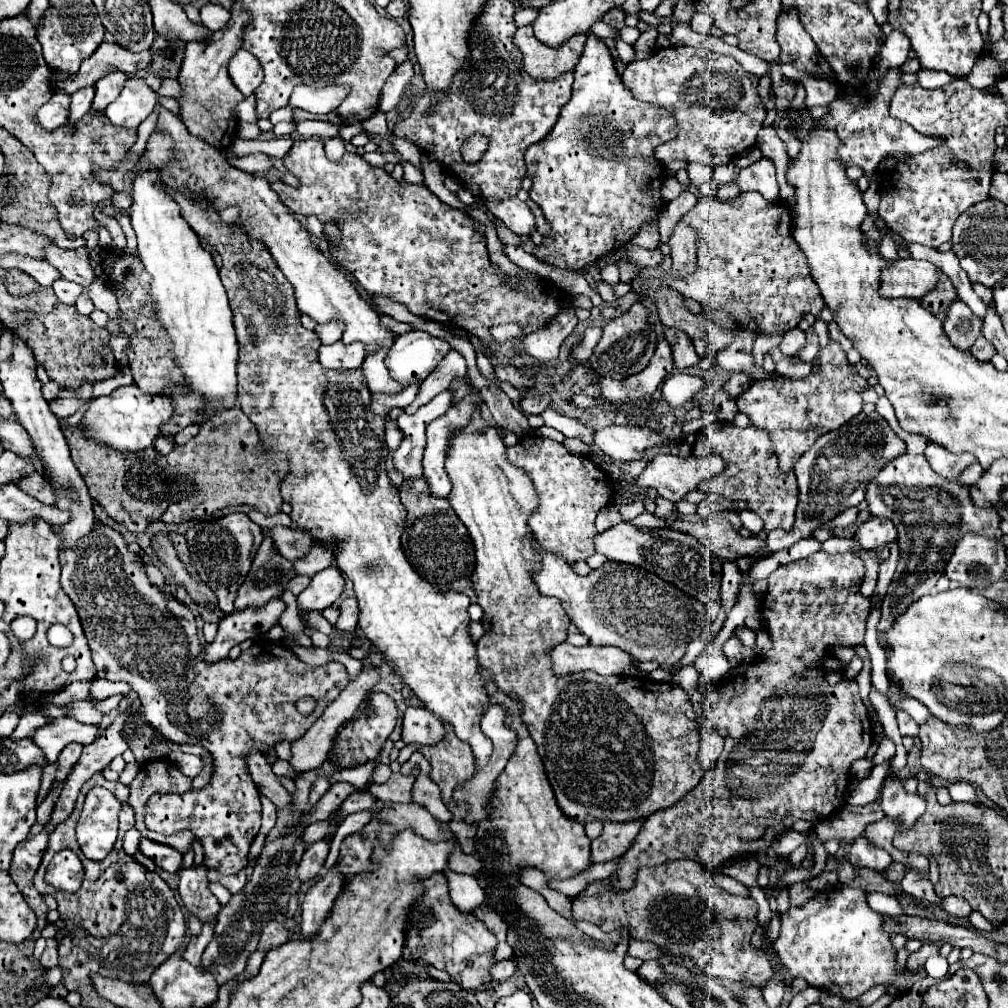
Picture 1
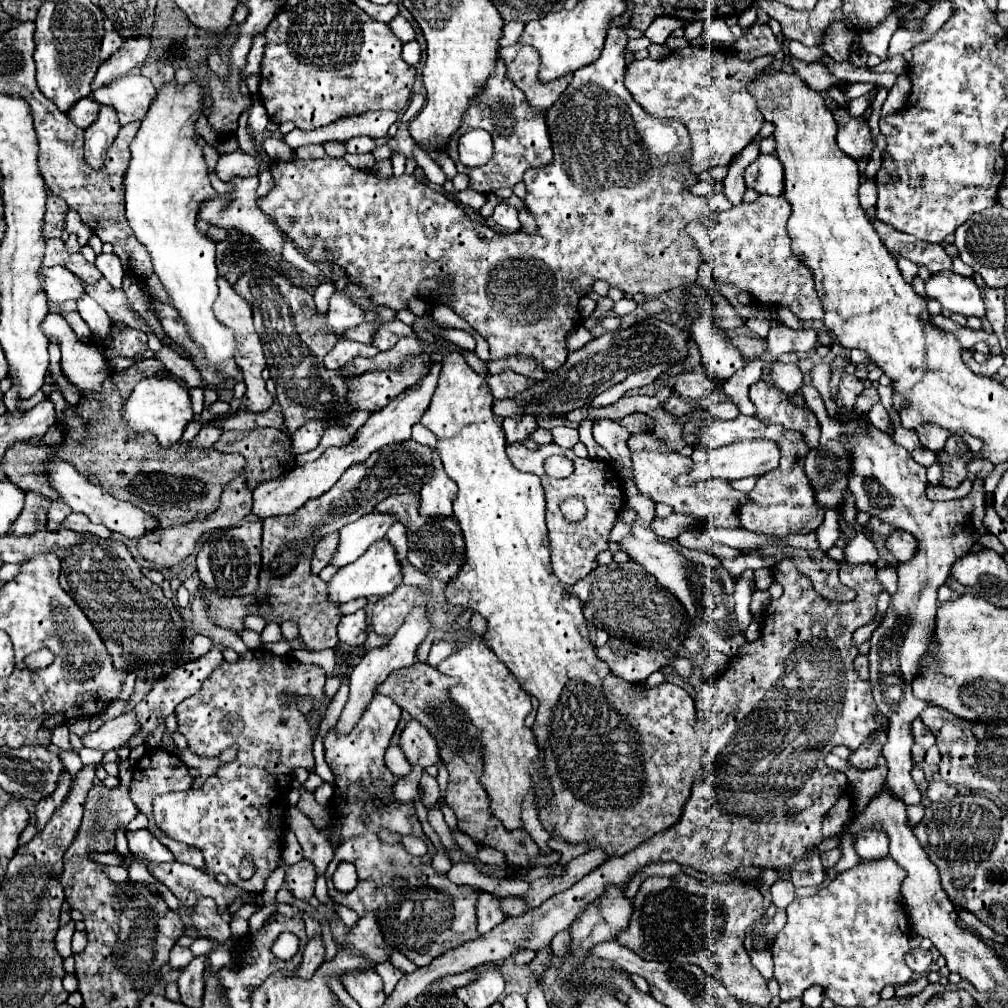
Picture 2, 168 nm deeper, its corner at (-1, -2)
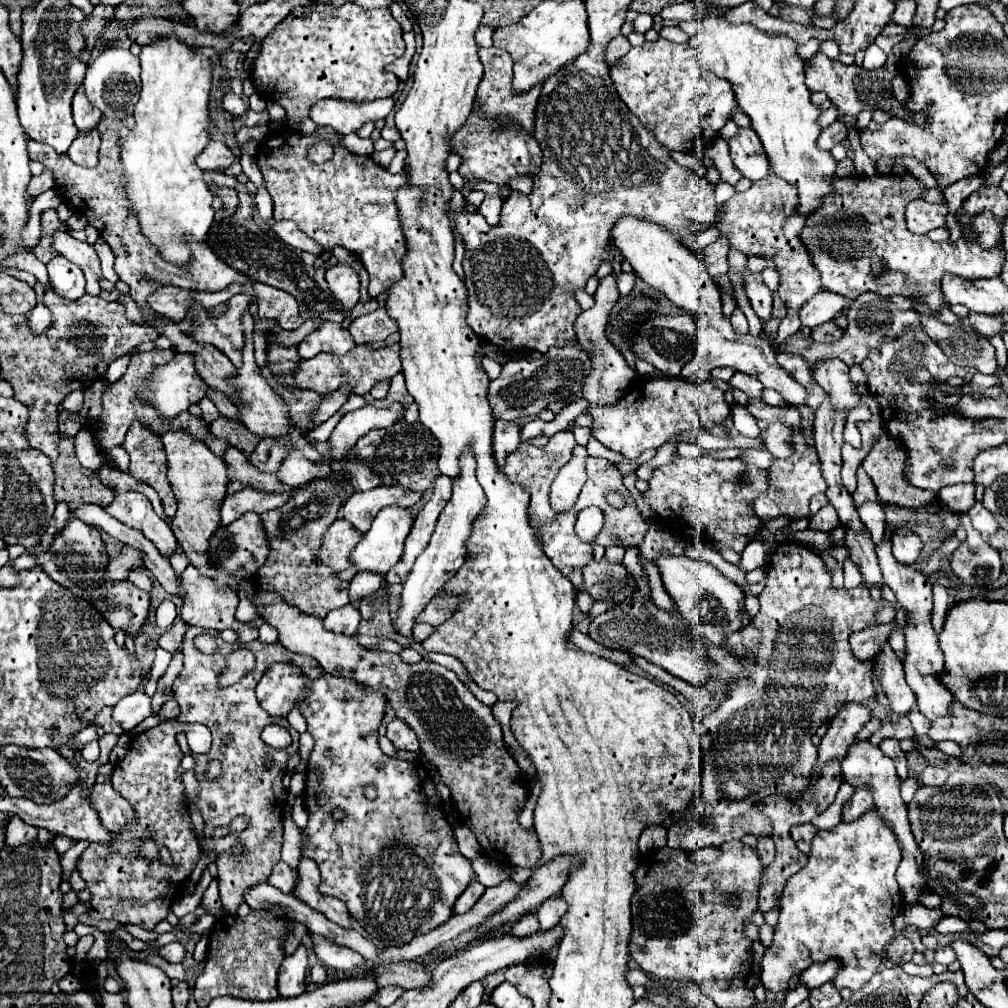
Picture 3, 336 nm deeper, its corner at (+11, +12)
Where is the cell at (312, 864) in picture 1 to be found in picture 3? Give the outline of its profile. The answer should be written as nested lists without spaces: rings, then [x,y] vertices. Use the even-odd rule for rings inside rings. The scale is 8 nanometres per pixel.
[[[279,862],[279,864],[275,864],[271,876],[267,878],[267,884],[279,888],[283,894],[289,894],[295,886],[295,878],[297,878],[297,874],[285,862]]]

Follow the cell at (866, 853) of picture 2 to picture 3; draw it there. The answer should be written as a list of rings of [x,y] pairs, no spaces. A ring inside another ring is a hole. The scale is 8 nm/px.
[[[855,788],[853,796],[845,802],[843,806],[843,822],[853,822],[857,820],[861,814],[865,814],[867,810],[873,810],[873,798],[869,790],[863,788]]]

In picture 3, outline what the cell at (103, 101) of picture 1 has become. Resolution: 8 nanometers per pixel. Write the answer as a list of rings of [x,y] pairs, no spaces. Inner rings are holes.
[[[91,130],[87,134],[77,136],[77,140],[71,144],[67,156],[85,168],[95,168],[97,166],[97,152],[99,152],[99,134],[97,130]]]

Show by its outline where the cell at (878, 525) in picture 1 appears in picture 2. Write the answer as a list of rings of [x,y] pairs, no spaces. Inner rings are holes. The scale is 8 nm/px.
[[[893,530],[887,540],[885,540],[885,548],[899,560],[899,562],[907,562],[911,560],[911,556],[915,554],[917,548],[917,540],[913,538],[913,534],[905,532],[905,530]]]

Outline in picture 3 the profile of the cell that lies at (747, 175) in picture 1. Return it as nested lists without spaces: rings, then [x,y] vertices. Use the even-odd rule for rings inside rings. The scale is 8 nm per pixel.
[[[739,128],[737,134],[729,138],[729,154],[745,178],[755,182],[769,174],[767,154],[753,128]]]

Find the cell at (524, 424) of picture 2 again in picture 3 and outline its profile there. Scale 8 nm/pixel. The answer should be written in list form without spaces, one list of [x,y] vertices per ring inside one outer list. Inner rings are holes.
[[[497,420],[495,428],[493,428],[493,458],[499,466],[499,470],[503,470],[507,456],[513,454],[519,444],[521,444],[519,426],[515,422]]]

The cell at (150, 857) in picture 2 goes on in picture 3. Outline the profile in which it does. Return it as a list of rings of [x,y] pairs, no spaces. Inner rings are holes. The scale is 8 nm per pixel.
[[[97,774],[97,782],[91,792],[91,806],[93,810],[97,810],[101,824],[109,832],[119,832],[127,822],[135,818],[129,802],[113,790],[111,778],[105,774]]]

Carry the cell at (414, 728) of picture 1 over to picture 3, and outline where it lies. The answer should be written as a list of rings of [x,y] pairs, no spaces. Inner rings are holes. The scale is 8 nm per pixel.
[[[395,718],[393,722],[387,724],[387,738],[393,742],[393,746],[397,750],[419,752],[419,740],[417,740],[415,732],[411,732],[411,728],[399,718]]]

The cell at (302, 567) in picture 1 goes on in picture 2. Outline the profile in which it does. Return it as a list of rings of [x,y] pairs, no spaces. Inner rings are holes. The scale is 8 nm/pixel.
[[[373,512],[373,514],[361,516],[351,524],[345,524],[339,530],[339,544],[335,554],[331,556],[331,566],[341,568],[361,558],[373,542],[385,538],[393,522],[397,522],[393,516]]]

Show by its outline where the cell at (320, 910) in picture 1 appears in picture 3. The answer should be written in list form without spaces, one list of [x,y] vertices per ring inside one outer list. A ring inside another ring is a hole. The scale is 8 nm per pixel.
[[[305,946],[291,956],[287,956],[279,968],[277,988],[283,998],[293,998],[305,992],[305,972],[307,972],[307,952]]]

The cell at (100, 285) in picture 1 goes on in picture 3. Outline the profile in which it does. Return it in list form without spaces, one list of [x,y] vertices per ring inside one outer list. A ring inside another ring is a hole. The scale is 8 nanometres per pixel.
[[[207,388],[207,396],[217,404],[217,408],[221,410],[221,414],[225,416],[225,418],[231,418],[231,420],[241,420],[239,418],[239,410],[227,400],[227,398],[223,398],[223,394],[219,394],[219,392],[215,392],[215,390],[211,390],[211,388]]]

